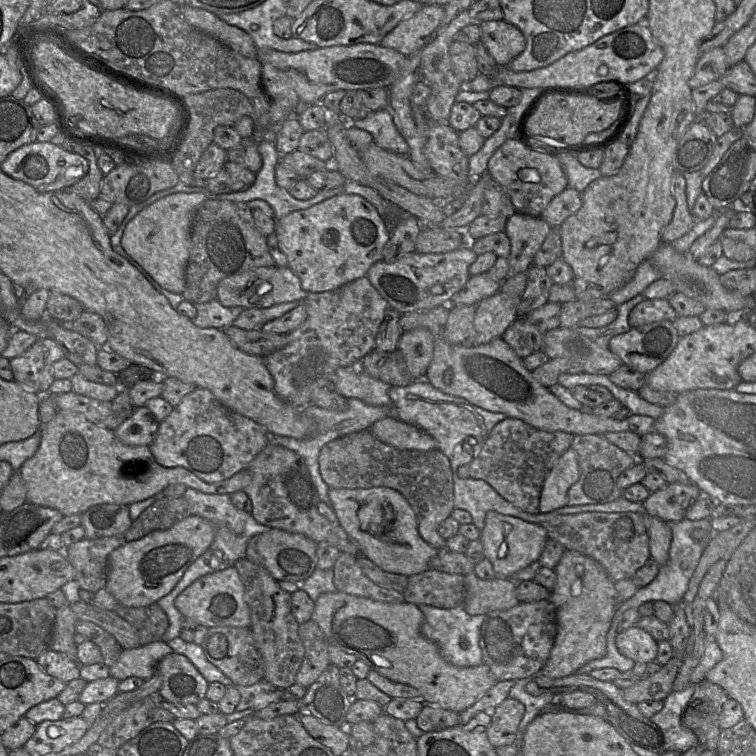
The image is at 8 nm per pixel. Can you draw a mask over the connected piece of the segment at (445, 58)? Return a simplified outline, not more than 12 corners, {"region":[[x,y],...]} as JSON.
{"region":[[463,11],[419,51],[420,80],[431,89],[428,119],[448,123],[462,82],[449,47],[481,22]]}

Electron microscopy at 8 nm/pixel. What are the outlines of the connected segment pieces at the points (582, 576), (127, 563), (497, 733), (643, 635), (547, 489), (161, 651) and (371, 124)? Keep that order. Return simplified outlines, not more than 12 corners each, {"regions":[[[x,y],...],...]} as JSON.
{"regions":[[[565,550],[549,601],[557,635],[541,674],[606,655],[622,604],[596,560]],[[191,515],[109,555],[107,590],[156,603],[208,549]],[[507,698],[491,712],[487,736],[493,747],[517,741],[525,713]],[[637,625],[617,633],[620,654],[656,660],[658,642]],[[570,447],[546,477],[539,512],[567,505],[580,476]],[[165,641],[124,649],[110,667],[118,681],[149,680],[173,650]],[[389,109],[348,123],[369,132],[373,143],[399,155],[409,146]]]}

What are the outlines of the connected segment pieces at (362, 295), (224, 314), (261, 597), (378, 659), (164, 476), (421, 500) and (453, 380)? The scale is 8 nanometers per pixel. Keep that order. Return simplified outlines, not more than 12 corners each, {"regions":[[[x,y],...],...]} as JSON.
{"regions":[[[366,276],[308,293],[303,324],[262,357],[274,392],[310,404],[375,349],[390,310]],[[217,300],[194,304],[199,328],[233,326],[244,310]],[[246,557],[245,588],[264,680],[285,690],[305,656],[291,593]],[[314,601],[334,645],[431,706],[463,712],[497,682],[421,634],[413,603]],[[59,410],[19,473],[27,502],[82,514],[170,484],[231,495],[243,469],[207,483],[148,446]],[[361,430],[326,443],[330,489],[389,487],[438,550],[455,507],[441,451],[401,450]],[[449,304],[404,313],[435,337],[424,379],[546,432],[654,432],[568,407],[502,338],[448,343]]]}

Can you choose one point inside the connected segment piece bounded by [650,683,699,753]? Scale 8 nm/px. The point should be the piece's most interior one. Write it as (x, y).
(677, 737)

